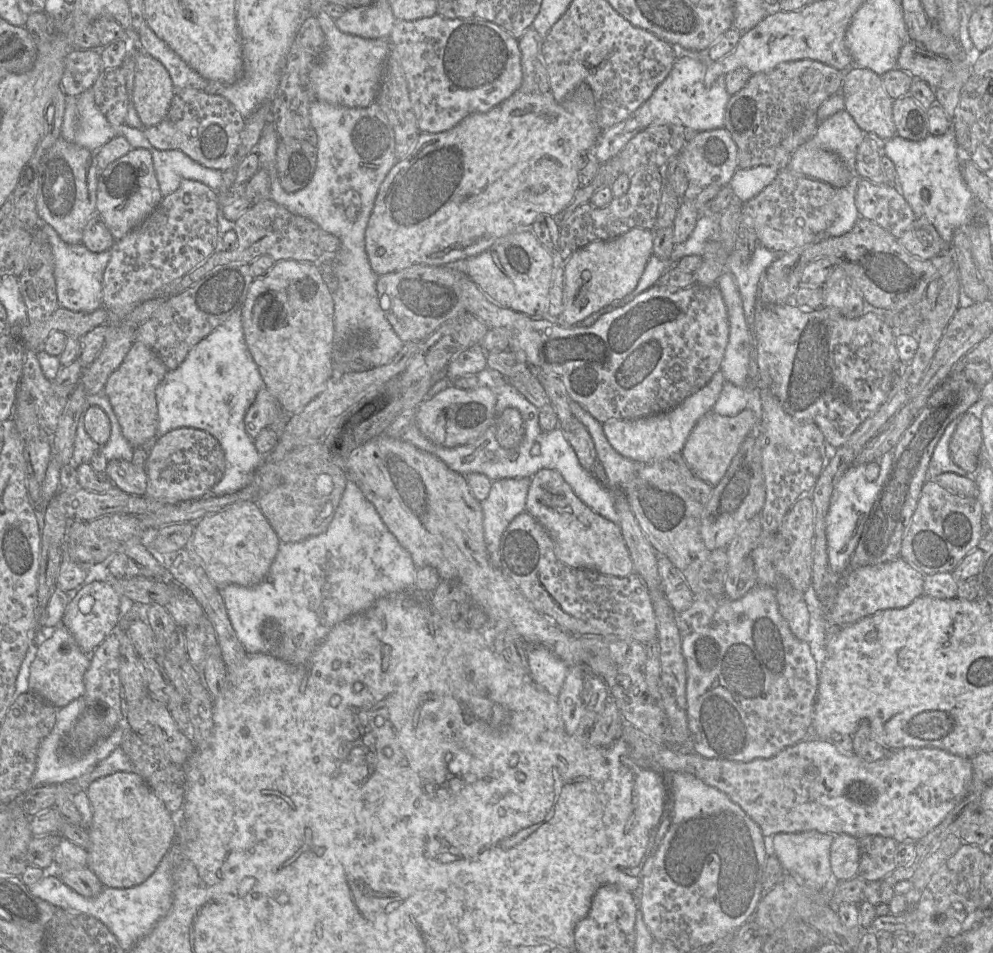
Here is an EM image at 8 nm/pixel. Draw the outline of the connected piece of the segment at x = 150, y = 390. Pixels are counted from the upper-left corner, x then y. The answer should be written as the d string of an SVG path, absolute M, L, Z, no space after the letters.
M135 341L105 384L104 393L118 419L123 436L133 448L146 444L156 436L158 414L155 391L167 371L165 364L153 350L142 342Z

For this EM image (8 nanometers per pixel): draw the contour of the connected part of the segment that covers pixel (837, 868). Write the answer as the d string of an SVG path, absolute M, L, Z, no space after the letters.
M848 834L834 836L830 851L833 881L846 881L857 876L859 862L859 840Z

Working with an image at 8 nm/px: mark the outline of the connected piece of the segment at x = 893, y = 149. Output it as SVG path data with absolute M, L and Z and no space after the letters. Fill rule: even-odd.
M952 127L941 136L929 134L920 141L911 141L896 135L886 140L883 154L894 163L897 172L895 186L910 205L916 219L926 218L940 237L951 246L955 230L969 224L969 208L975 201L961 175L963 153L958 148ZM923 189L930 192L927 202L921 196Z

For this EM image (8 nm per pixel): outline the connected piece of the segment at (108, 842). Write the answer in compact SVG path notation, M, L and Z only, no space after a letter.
M115 772L87 788L93 818L88 829L87 867L104 887L130 888L143 883L171 850L176 818L135 772Z

